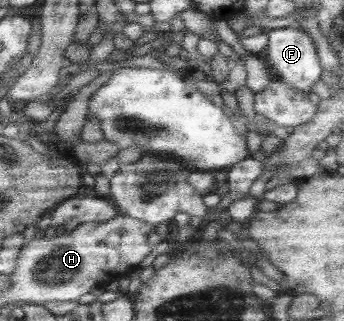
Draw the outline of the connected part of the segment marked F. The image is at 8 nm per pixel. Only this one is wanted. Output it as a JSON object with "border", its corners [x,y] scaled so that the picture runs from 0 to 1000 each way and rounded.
{"border":[[[846,81],[788,90],[779,112],[785,115],[779,150],[762,174],[782,199],[799,246],[843,265],[869,293],[904,296],[913,265],[936,249],[936,227],[945,218],[927,178],[927,140],[916,131],[913,109],[892,106],[892,97],[860,81]]]}

